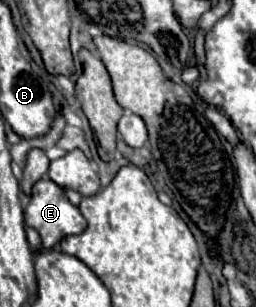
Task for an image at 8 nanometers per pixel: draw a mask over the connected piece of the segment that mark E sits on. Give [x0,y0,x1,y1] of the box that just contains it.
[25,179,87,249]

